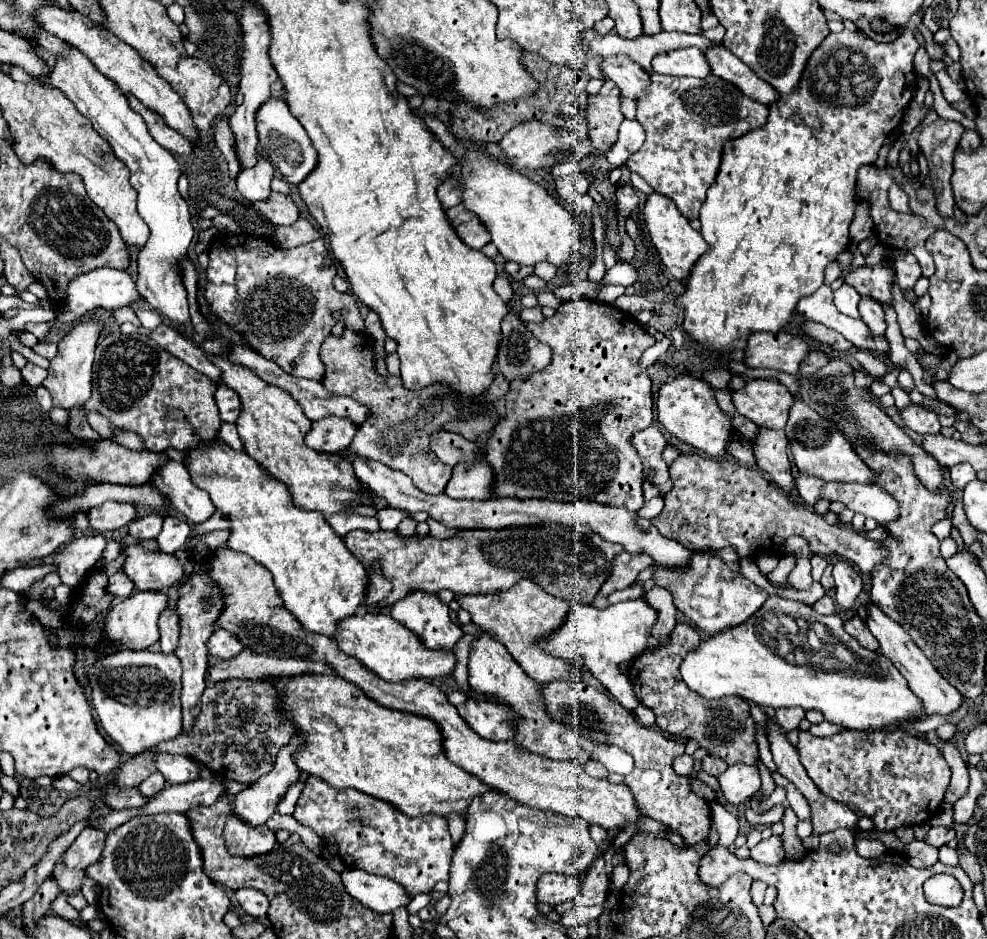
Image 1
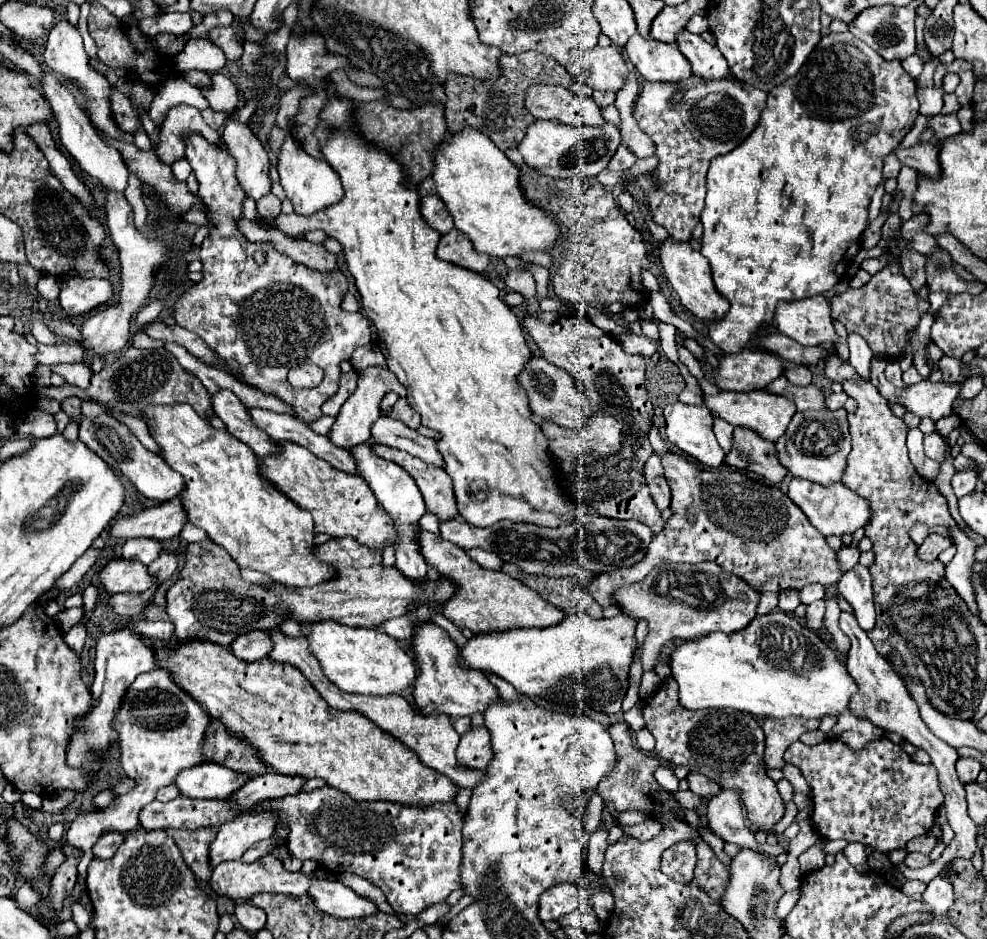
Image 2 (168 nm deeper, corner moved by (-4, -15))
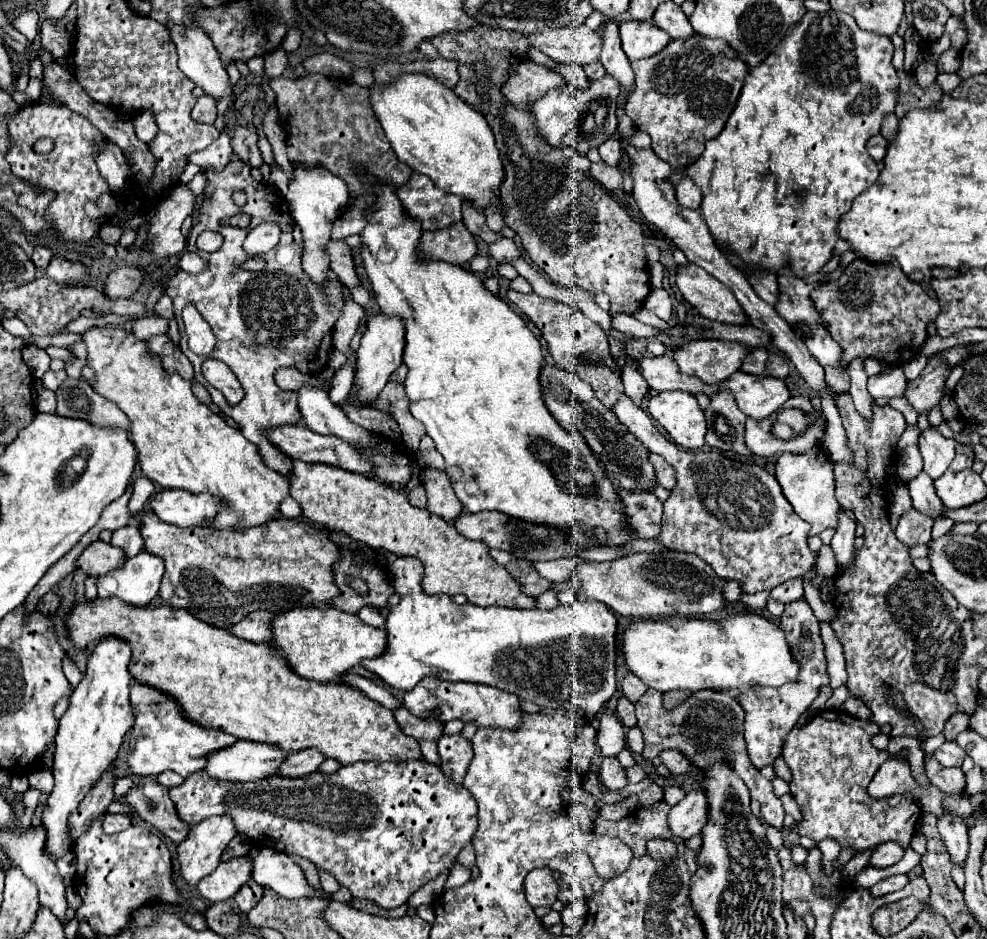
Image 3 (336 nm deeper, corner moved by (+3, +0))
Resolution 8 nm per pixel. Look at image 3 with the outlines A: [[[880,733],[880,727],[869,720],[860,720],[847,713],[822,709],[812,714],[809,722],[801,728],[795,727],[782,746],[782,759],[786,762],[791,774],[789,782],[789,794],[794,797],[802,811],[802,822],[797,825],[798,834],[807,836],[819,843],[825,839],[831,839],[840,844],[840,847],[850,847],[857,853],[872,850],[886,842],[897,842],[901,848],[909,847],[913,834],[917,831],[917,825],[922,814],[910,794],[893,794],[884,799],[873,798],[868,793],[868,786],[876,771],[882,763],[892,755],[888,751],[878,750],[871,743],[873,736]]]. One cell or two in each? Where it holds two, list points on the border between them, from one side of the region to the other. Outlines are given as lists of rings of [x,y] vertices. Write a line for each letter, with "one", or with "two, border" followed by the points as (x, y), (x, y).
A: one

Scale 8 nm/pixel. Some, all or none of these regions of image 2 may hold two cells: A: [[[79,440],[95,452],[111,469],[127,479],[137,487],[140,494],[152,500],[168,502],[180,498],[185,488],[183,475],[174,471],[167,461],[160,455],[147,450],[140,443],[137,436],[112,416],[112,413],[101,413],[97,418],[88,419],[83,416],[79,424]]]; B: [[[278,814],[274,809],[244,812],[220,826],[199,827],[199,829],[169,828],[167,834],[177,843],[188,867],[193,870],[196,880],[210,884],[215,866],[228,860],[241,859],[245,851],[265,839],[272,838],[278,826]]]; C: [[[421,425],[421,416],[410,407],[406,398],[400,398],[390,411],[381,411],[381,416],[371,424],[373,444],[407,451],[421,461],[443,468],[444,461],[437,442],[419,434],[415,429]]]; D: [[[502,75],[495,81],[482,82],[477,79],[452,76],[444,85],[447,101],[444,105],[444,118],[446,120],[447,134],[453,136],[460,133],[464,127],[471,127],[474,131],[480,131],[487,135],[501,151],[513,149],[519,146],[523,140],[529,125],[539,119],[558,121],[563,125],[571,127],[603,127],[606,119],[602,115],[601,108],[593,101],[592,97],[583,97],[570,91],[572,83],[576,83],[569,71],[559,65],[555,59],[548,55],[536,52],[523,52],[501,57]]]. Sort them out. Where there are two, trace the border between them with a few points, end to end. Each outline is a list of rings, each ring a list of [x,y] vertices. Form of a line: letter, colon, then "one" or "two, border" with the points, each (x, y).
A: one
B: two, border (219, 826), (207, 851), (213, 868)
C: two, border (381, 416), (399, 419), (414, 429)
D: two, border (569, 89), (560, 85), (533, 83), (526, 90), (524, 104), (538, 119)

